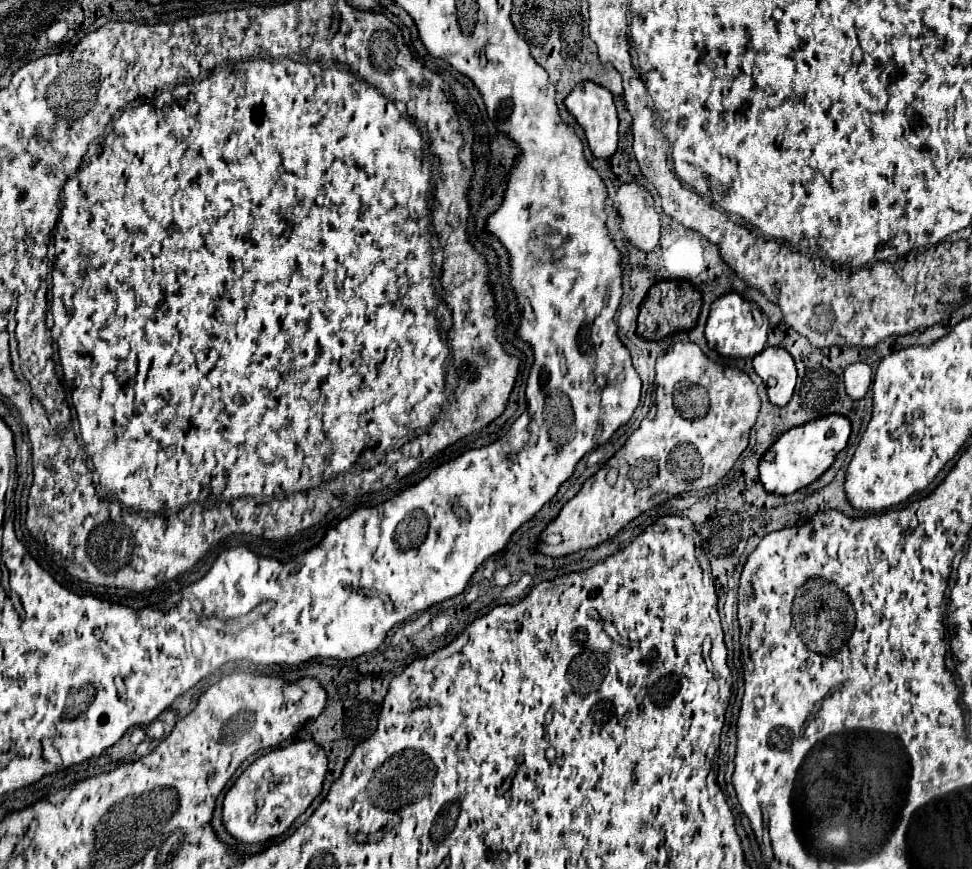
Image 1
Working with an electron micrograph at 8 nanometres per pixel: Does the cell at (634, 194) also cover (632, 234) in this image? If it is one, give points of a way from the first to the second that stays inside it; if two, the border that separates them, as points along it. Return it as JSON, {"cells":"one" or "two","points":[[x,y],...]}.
{"cells":"one","points":[[631,214]]}

